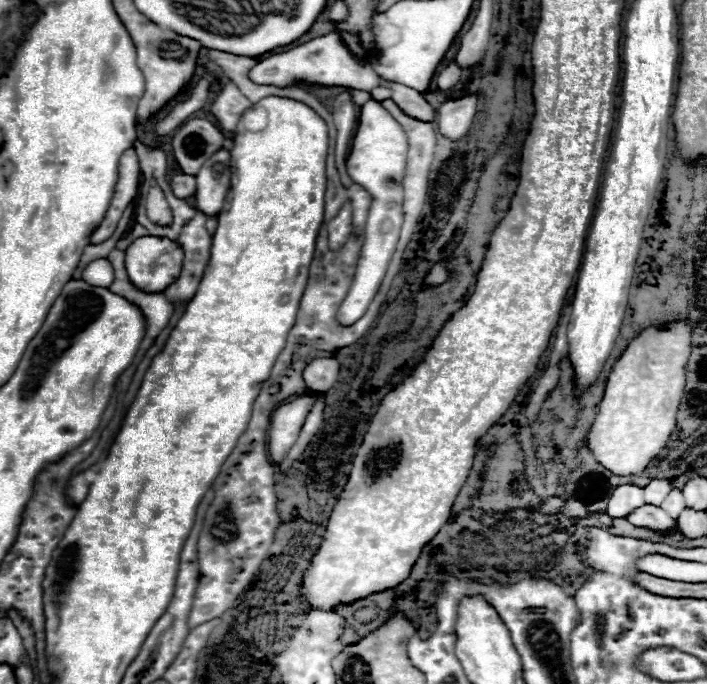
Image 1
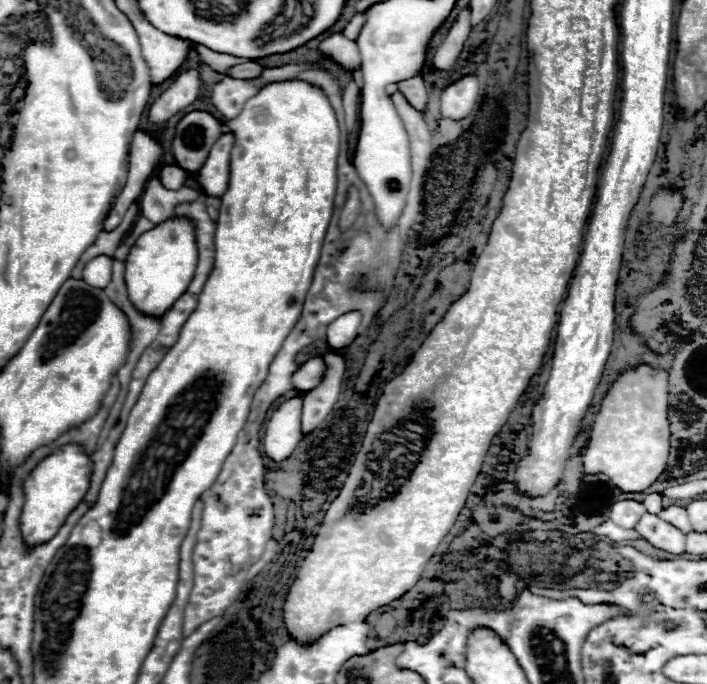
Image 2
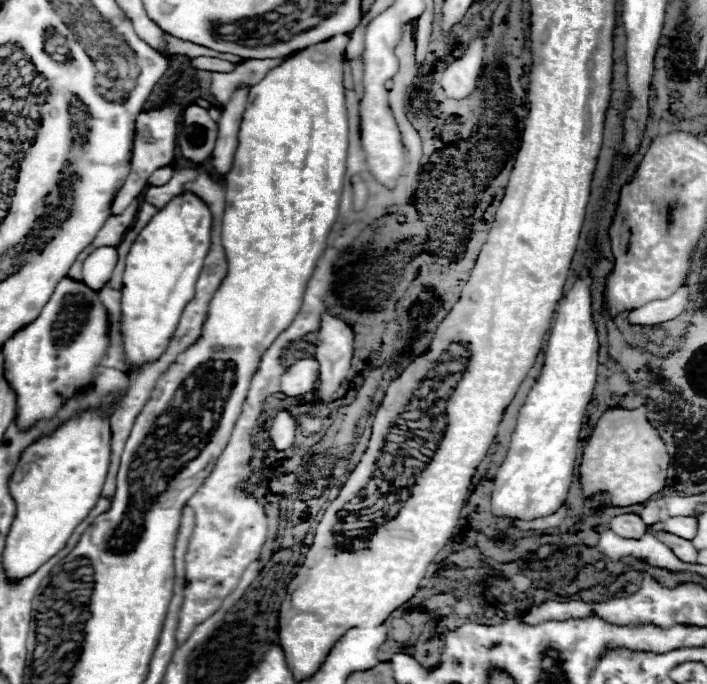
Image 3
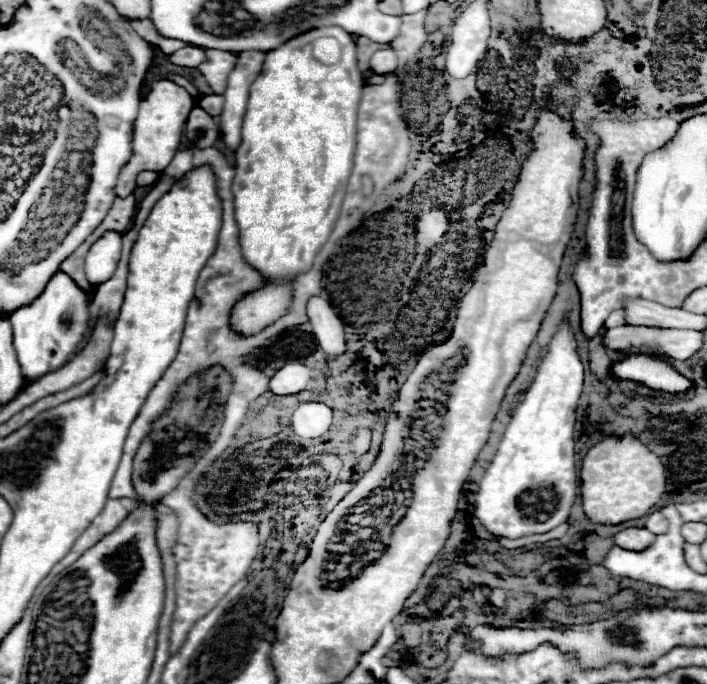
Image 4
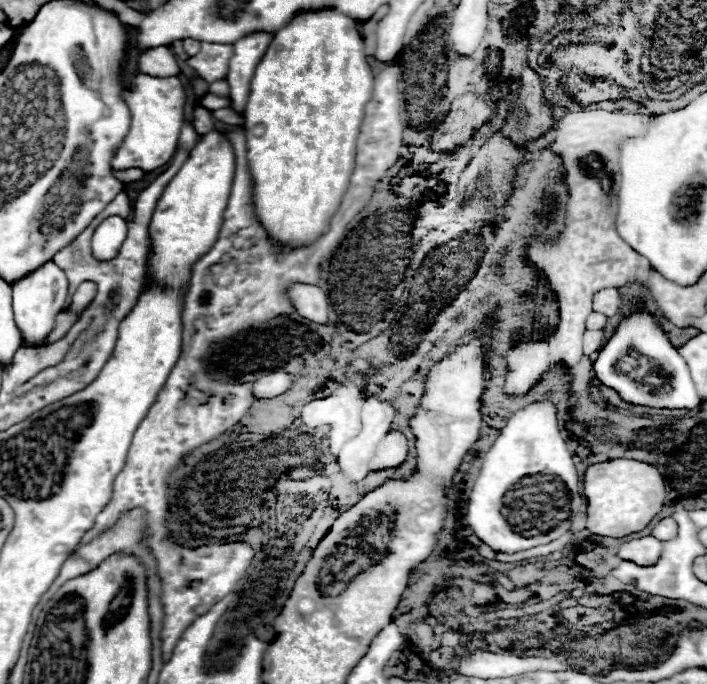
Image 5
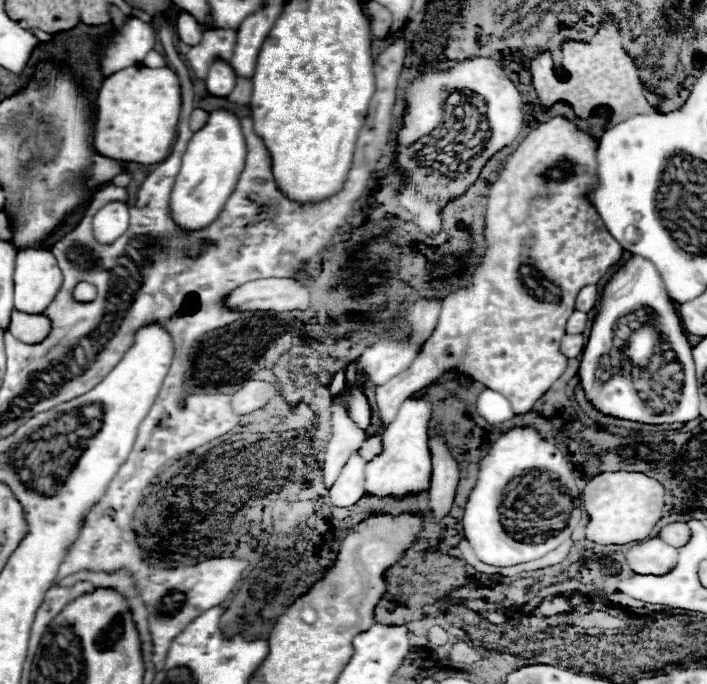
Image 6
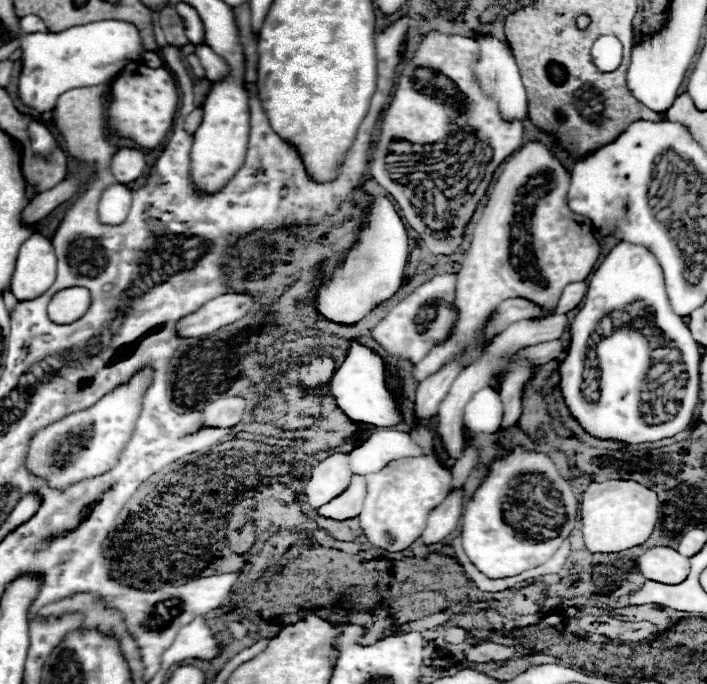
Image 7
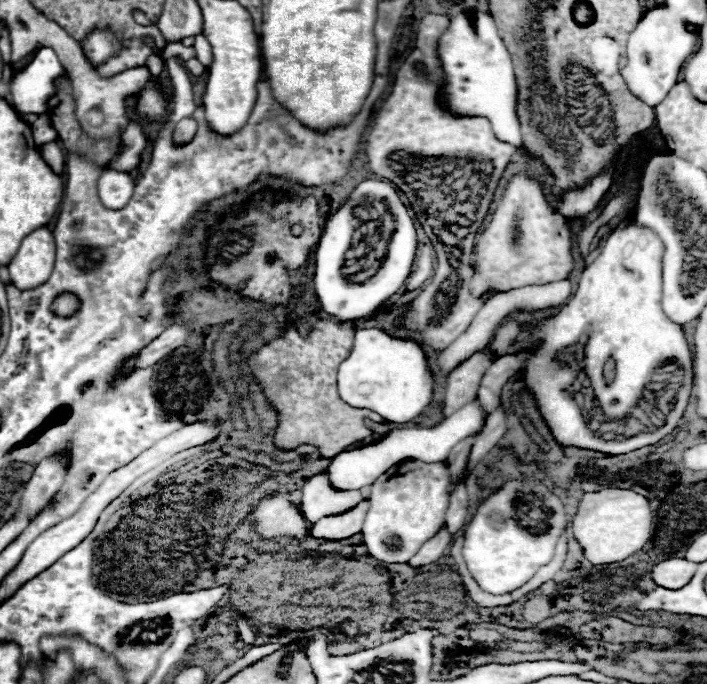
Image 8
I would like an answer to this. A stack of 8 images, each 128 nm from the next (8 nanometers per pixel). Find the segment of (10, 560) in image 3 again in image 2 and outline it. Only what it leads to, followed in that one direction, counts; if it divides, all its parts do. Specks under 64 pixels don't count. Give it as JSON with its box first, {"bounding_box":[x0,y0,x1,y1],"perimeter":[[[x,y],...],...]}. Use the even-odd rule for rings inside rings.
{"bounding_box":[20,444,92,548],"perimeter":[[[64,444],[32,468],[32,472],[22,482],[26,500],[20,516],[20,534],[28,548],[34,548],[36,544],[46,544],[58,534],[66,518],[84,500],[84,494],[90,488],[90,476],[92,458],[84,452],[82,444]]]}

